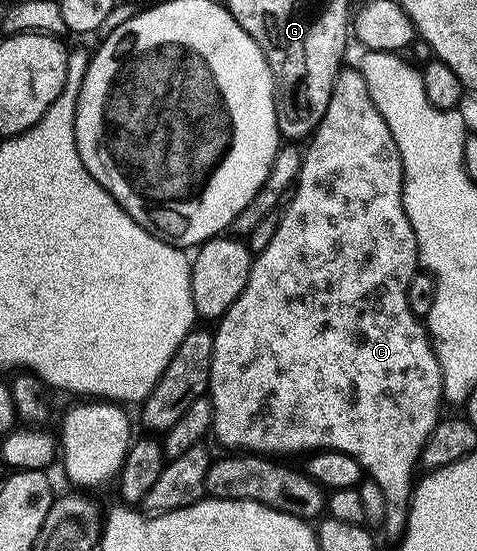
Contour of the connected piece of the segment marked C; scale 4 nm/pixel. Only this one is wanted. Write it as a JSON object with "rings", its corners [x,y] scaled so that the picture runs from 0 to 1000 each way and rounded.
{"rings":[[[719,127],[713,132],[700,152],[696,185],[688,185],[688,207],[646,267],[637,276],[633,314],[625,319],[625,332],[606,365],[608,379],[604,370],[591,385],[591,401],[579,417],[579,432],[570,432],[570,446],[539,459],[512,534],[503,534],[486,563],[478,563],[478,570],[463,577],[455,590],[459,595],[449,603],[444,693],[436,713],[449,739],[444,784],[451,793],[457,789],[459,802],[474,817],[491,824],[608,831],[600,828],[639,829],[660,820],[719,820],[746,831],[761,858],[782,878],[797,882],[797,889],[805,889],[805,906],[818,900],[816,907],[826,907],[826,966],[834,966],[834,958],[847,958],[843,944],[855,947],[860,938],[860,911],[872,884],[868,855],[878,855],[889,809],[897,795],[906,795],[906,780],[914,780],[929,753],[931,706],[927,666],[910,641],[895,590],[872,570],[864,570],[855,555],[855,519],[864,505],[878,499],[881,481],[872,425],[847,374],[847,294],[839,287],[839,265],[830,265],[830,250],[822,250],[822,236],[813,236],[805,207],[788,200],[788,185],[780,185],[780,171],[771,171],[771,149],[763,149],[757,129]]]}

